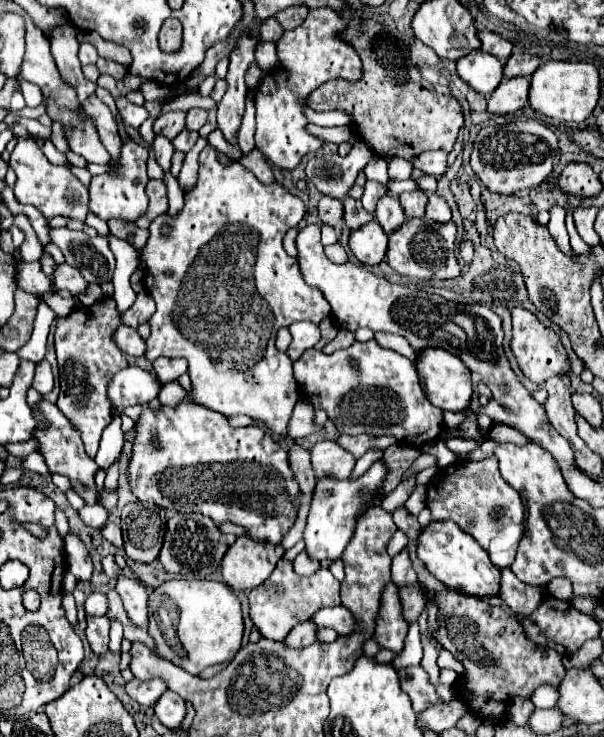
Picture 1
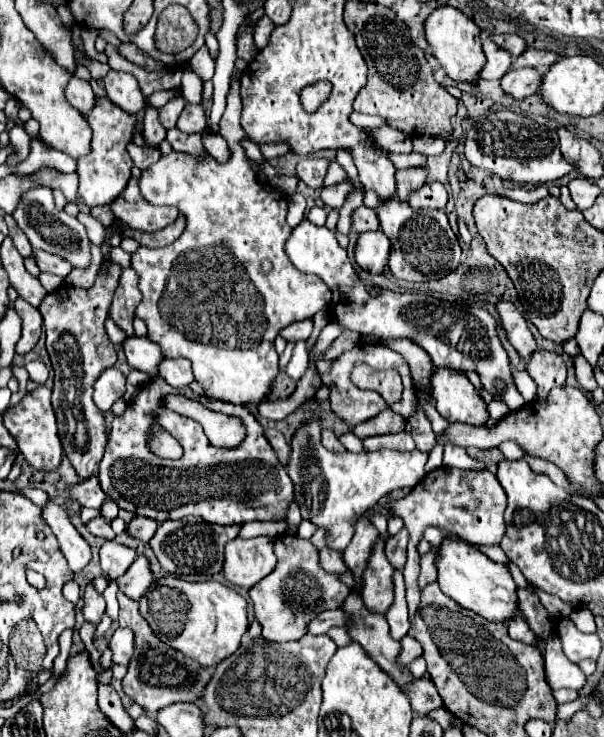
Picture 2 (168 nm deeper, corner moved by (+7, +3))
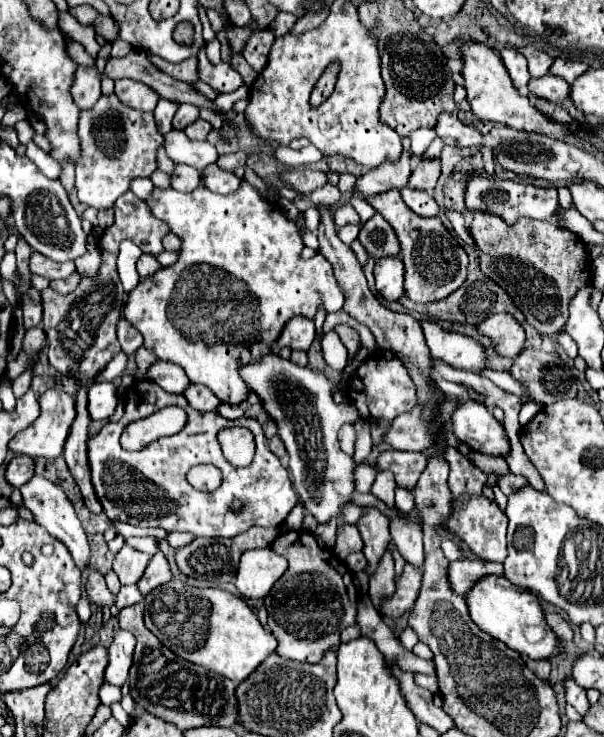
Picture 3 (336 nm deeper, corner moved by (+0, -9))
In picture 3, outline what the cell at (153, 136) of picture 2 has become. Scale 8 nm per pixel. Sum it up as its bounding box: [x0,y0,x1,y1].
[154,100,178,134]

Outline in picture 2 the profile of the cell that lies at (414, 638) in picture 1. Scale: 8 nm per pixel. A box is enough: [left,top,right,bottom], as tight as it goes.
[385,572,409,640]

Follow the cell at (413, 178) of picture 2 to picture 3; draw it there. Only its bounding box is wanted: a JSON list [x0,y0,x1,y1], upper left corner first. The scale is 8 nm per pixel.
[408,158,440,192]

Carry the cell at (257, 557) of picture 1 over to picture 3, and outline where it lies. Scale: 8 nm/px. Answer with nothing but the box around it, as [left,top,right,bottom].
[236,548,286,598]

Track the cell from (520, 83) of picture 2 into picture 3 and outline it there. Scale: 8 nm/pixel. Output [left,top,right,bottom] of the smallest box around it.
[528,74,570,102]

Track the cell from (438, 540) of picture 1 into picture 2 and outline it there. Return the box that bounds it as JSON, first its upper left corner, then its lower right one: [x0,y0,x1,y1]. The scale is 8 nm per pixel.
[437,538,517,622]

